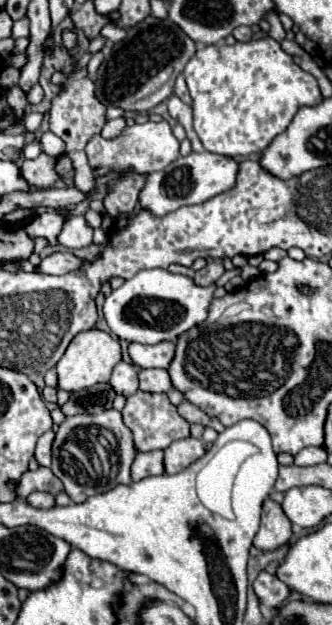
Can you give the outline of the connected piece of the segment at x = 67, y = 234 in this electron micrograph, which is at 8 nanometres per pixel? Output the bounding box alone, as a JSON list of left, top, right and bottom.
[58,216,92,250]

